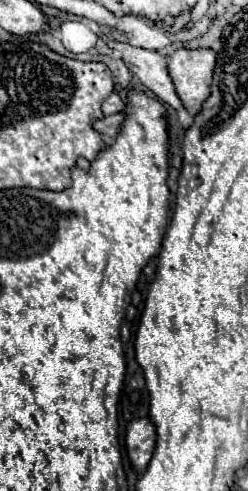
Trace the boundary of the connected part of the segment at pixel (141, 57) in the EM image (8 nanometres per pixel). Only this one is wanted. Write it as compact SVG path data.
M102 35L102 41L110 49L116 49L122 53L122 59L126 61L128 69L140 79L140 83L146 89L156 93L156 97L160 97L164 103L172 105L174 109L182 109L182 101L178 99L174 91L174 83L168 75L168 61L164 55L160 55L158 51L134 47L130 43L114 41L110 35Z

